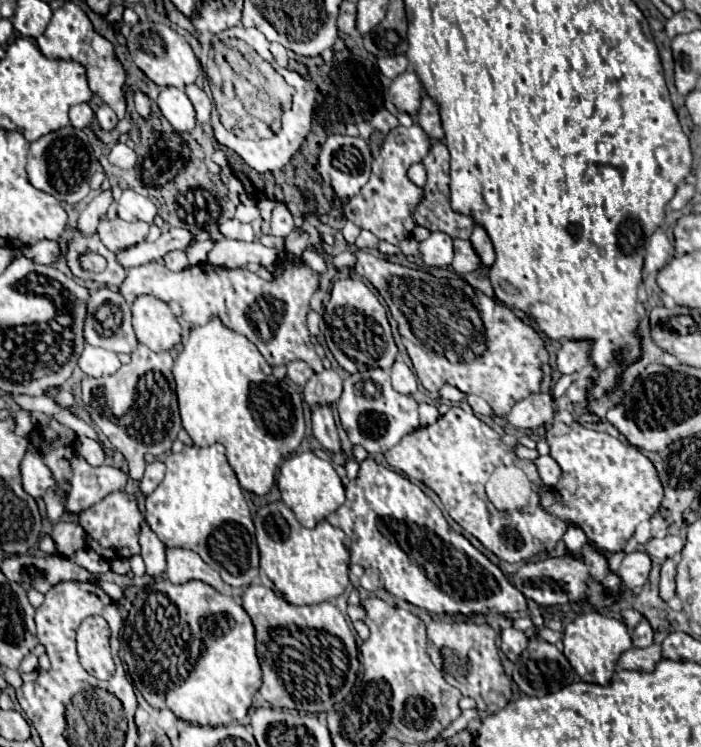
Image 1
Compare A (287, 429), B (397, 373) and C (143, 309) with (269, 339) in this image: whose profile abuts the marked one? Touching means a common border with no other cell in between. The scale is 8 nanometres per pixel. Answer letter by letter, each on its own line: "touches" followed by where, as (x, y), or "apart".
A: touches (238, 334)
B: apart
C: touches (152, 296)

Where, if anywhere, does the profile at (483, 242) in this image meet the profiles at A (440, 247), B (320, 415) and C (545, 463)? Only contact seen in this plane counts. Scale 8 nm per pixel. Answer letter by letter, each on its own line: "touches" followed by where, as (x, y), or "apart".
A: apart
B: apart
C: apart

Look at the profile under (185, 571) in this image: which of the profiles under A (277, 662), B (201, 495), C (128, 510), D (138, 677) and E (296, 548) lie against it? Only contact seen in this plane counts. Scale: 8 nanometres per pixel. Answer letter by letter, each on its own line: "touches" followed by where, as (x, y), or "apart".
A: apart
B: touches (204, 562)
C: apart
D: touches (198, 580)
E: apart

